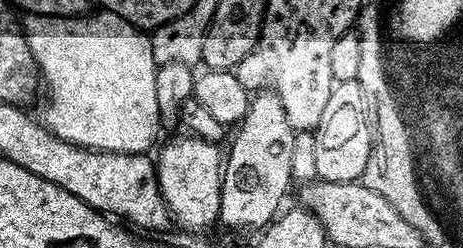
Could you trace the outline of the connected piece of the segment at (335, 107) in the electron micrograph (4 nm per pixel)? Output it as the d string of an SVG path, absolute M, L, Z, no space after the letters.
M357 80L338 82L331 89L329 103L321 113L321 122L313 129L316 146L317 177L329 182L355 182L365 170L370 150L371 124L366 113L366 99Z

